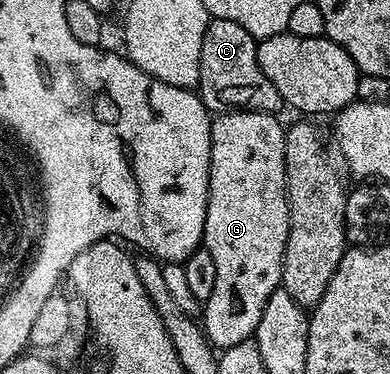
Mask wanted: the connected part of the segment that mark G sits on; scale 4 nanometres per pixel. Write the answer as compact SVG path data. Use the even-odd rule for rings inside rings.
M223 112L213 120L211 130L211 162L209 163L209 197L207 198L207 214L205 215L205 234L203 246L215 258L215 290L211 290L211 298L203 301L205 320L203 331L206 339L214 349L224 350L231 346L239 346L239 342L254 339L259 318L263 318L263 306L271 298L271 294L281 288L281 271L289 233L289 196L285 193L285 128L277 121L278 117L271 112Z

